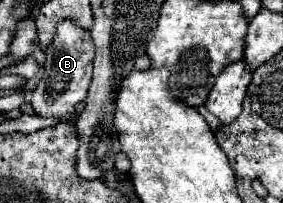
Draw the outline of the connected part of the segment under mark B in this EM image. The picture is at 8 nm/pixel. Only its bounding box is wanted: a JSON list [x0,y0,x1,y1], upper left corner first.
[32,21,94,123]

